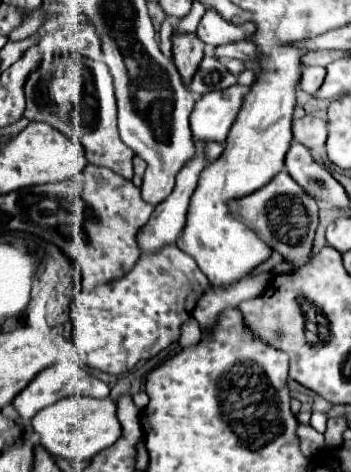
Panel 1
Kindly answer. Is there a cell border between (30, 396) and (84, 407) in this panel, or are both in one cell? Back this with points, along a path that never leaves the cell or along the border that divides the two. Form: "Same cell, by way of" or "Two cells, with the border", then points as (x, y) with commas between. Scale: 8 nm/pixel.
Two cells, with the border (30, 425), (32, 418), (40, 410), (52, 406), (52, 404), (59, 402), (62, 398), (73, 395), (89, 396), (97, 399), (109, 397)

